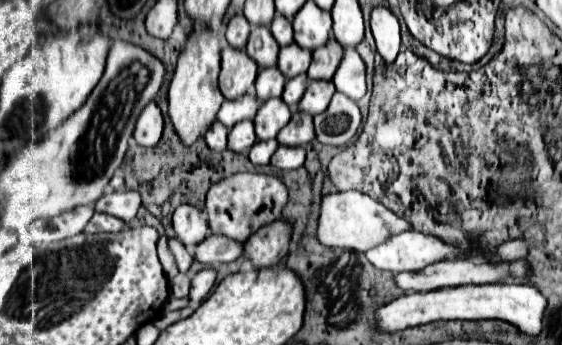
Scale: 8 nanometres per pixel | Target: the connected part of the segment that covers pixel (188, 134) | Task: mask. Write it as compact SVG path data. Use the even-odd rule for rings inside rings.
M195 28L187 36L185 48L179 52L177 68L169 86L169 116L179 138L187 146L191 146L199 138L199 134L205 134L205 130L213 124L219 106L225 100L217 88L219 62L221 62L221 44L217 30Z

